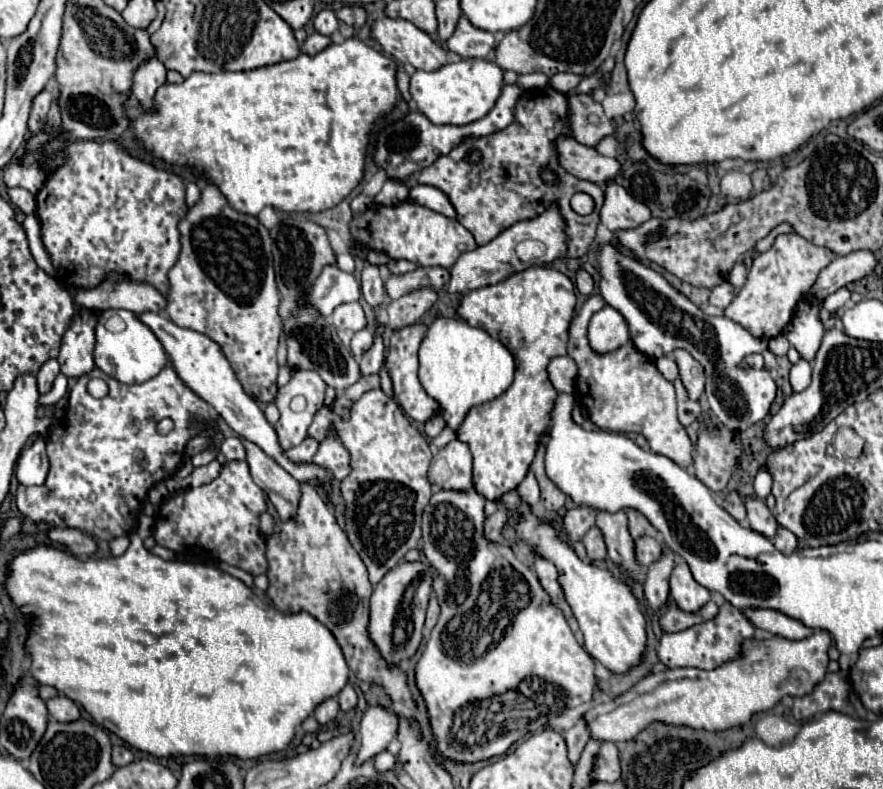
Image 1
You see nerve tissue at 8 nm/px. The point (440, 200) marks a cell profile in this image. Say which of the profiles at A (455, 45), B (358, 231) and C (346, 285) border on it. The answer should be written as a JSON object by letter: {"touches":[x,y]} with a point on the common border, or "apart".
{"A":"apart","B":{"touches":[430,209]},"C":"apart"}

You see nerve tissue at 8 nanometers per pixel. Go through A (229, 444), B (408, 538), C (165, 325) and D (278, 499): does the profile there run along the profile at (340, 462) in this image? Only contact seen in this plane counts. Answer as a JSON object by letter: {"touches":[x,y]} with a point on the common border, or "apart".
{"A":"apart","B":{"touches":[345,449]},"C":{"touches":[323,469]},"D":"apart"}

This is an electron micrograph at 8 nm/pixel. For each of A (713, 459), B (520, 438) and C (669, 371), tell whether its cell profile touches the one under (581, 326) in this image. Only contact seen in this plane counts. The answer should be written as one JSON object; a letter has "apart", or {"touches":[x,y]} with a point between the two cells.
{"A":{"touches":[693,454]},"B":{"touches":[568,333]},"C":{"touches":[661,373]}}

